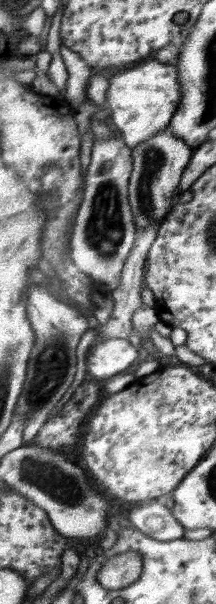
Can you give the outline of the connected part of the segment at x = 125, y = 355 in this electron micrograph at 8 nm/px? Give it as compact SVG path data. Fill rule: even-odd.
M107 339L99 341L89 349L86 357L86 371L97 379L118 378L125 371L139 352L128 339Z

